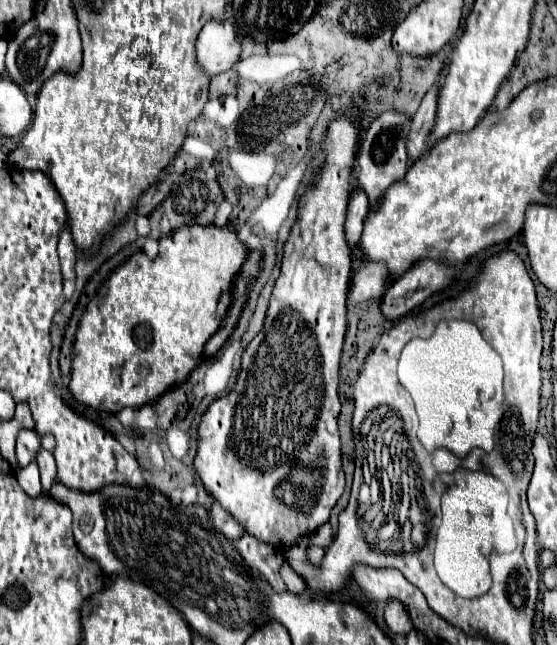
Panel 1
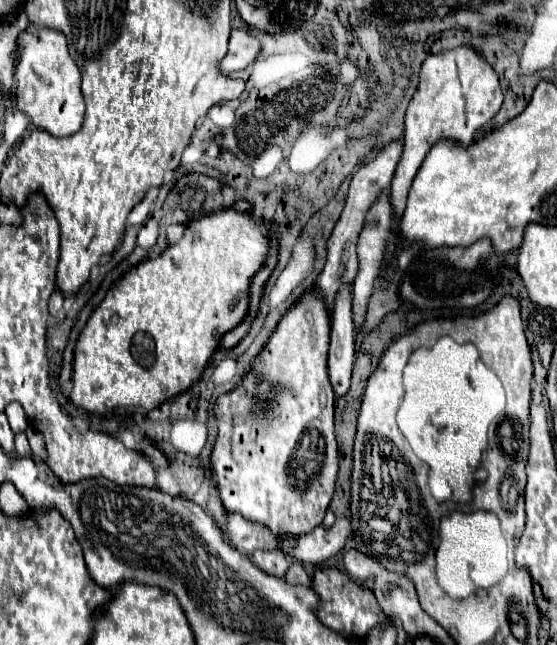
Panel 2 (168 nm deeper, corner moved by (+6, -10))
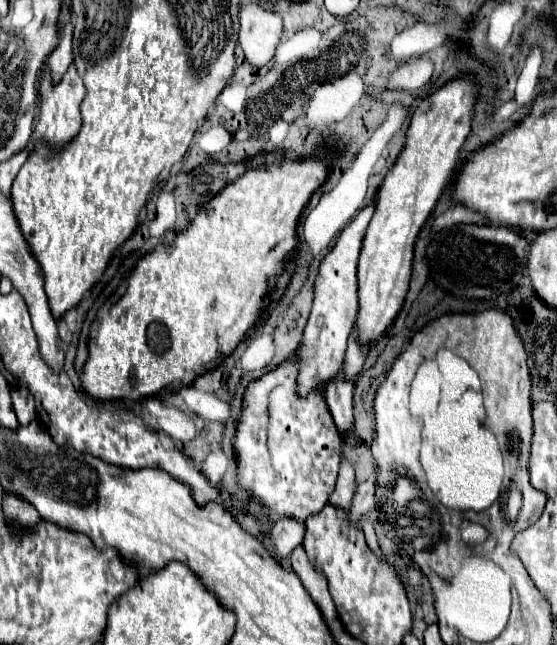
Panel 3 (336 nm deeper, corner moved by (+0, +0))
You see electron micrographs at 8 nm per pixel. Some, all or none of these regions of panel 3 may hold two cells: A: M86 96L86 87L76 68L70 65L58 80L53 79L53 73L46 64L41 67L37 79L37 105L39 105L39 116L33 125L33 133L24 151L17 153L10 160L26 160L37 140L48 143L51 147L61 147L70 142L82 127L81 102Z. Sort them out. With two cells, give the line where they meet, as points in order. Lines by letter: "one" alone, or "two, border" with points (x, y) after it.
A: one

